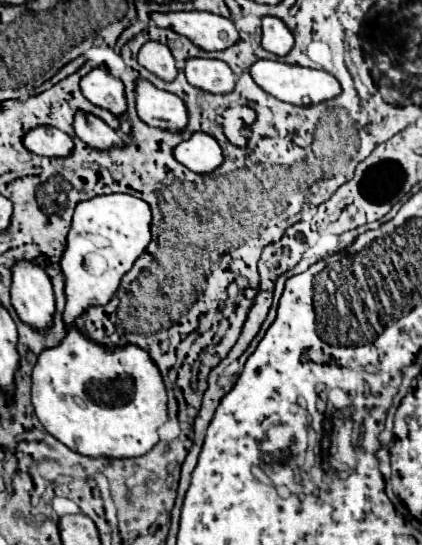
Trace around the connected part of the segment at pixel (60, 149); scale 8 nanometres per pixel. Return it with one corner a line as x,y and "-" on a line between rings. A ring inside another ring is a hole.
34,127
24,133
22,143
28,151
46,157
64,157
72,151
72,139
54,127

